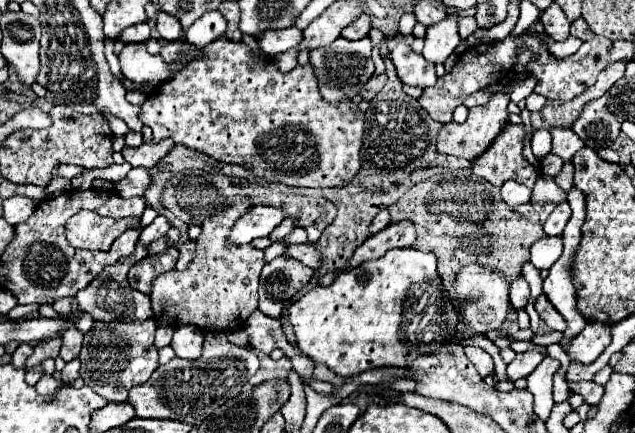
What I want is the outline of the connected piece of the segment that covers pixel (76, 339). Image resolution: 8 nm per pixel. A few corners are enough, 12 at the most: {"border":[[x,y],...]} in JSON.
{"border":[[74,327],[62,333],[64,361],[74,359],[82,349],[84,333]]}

